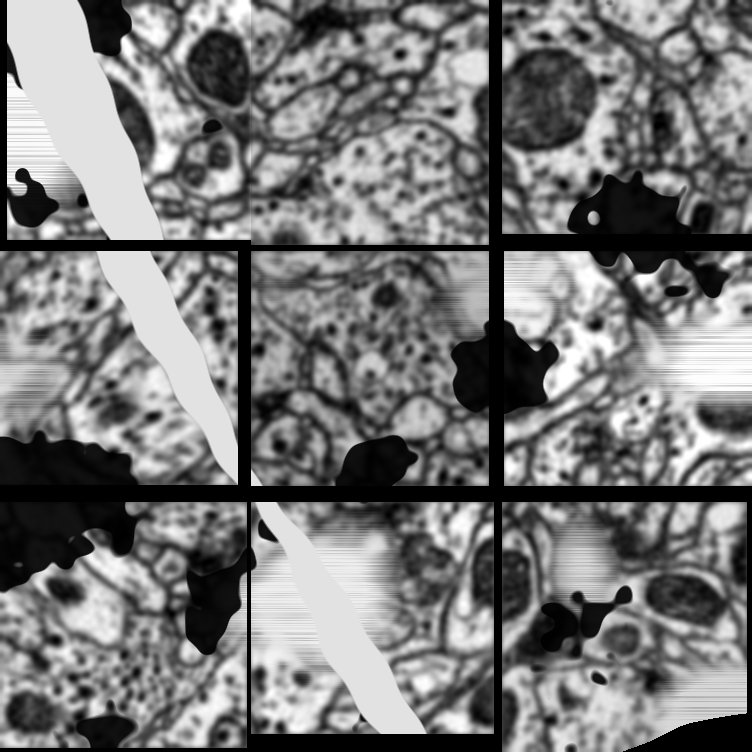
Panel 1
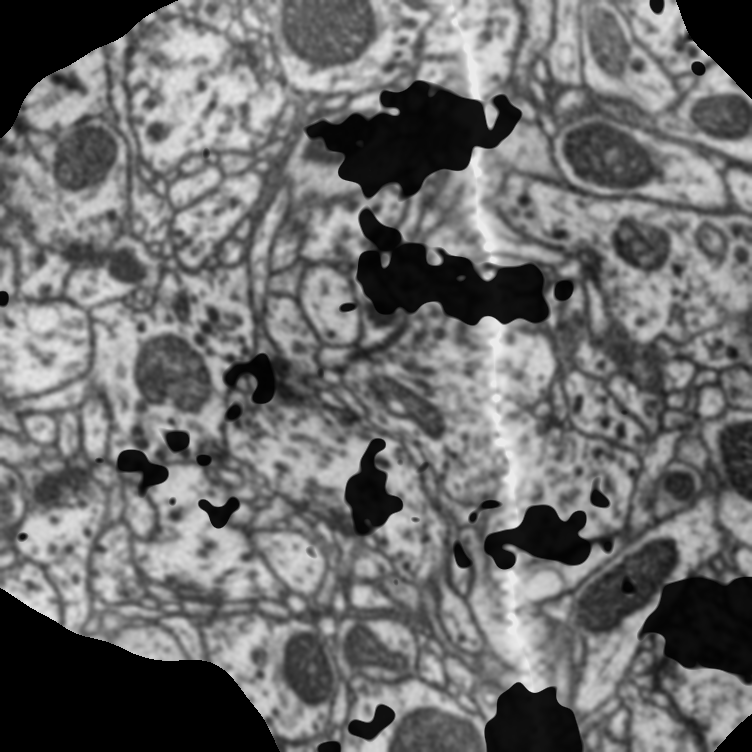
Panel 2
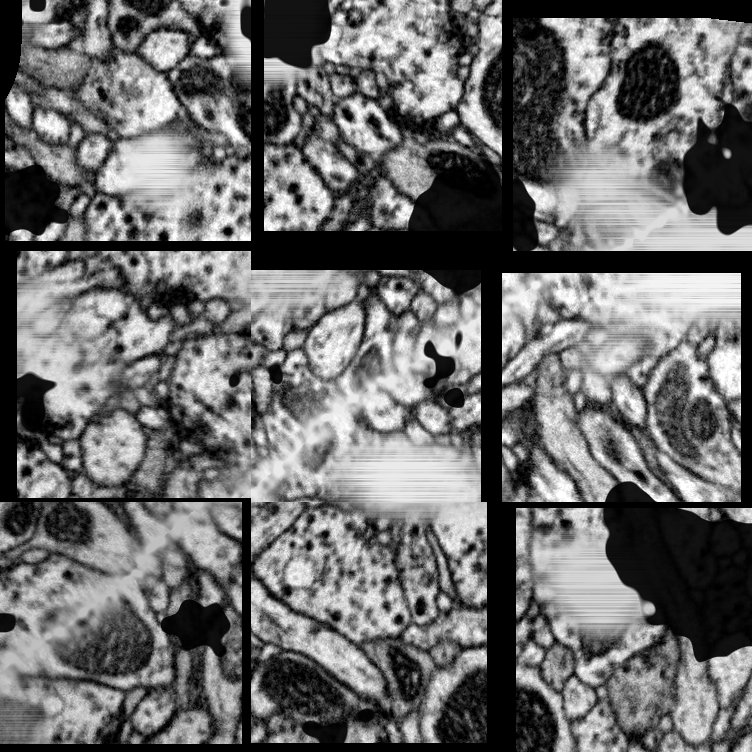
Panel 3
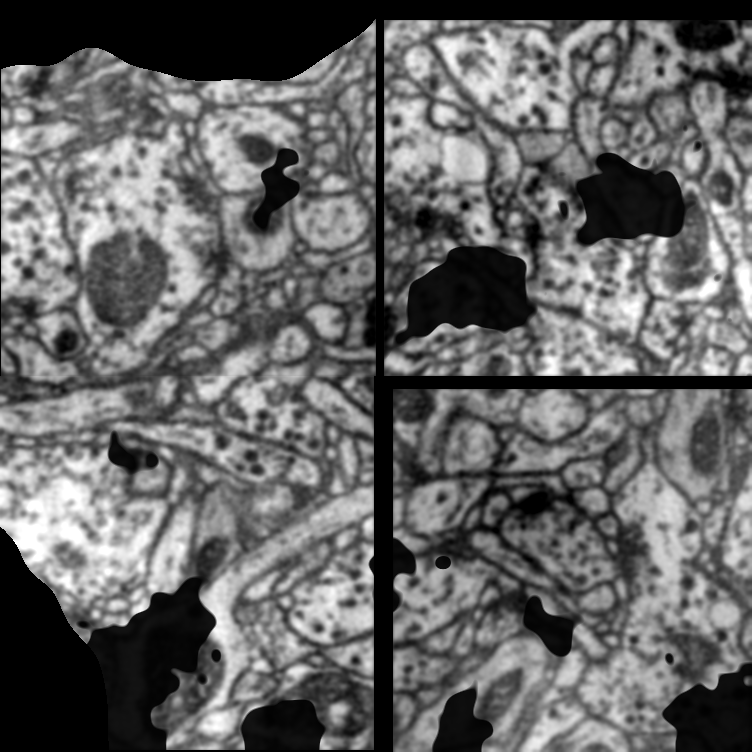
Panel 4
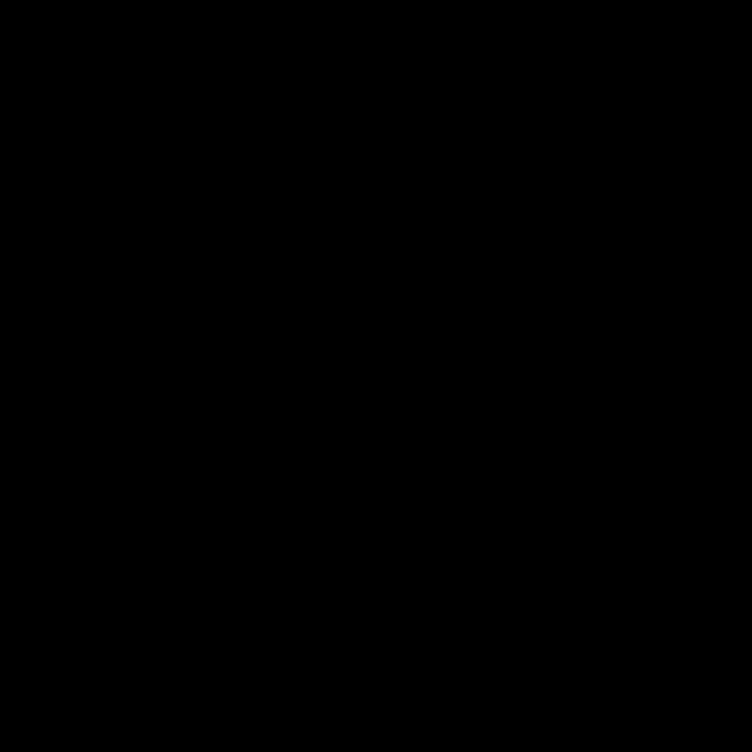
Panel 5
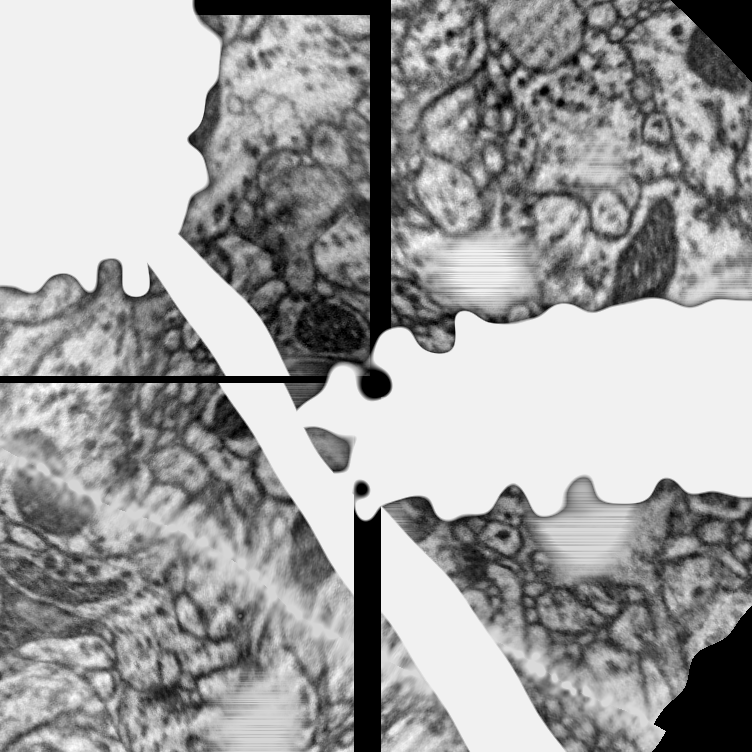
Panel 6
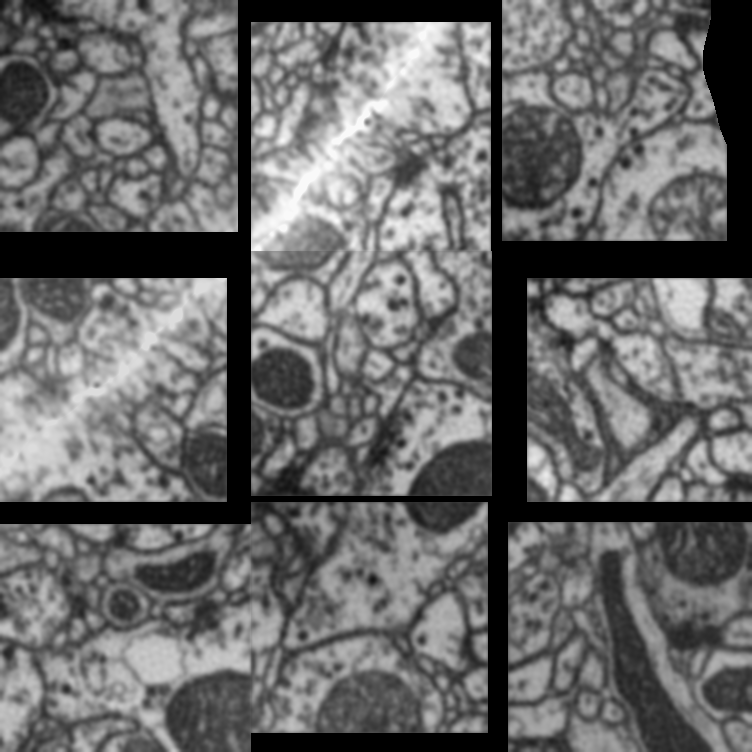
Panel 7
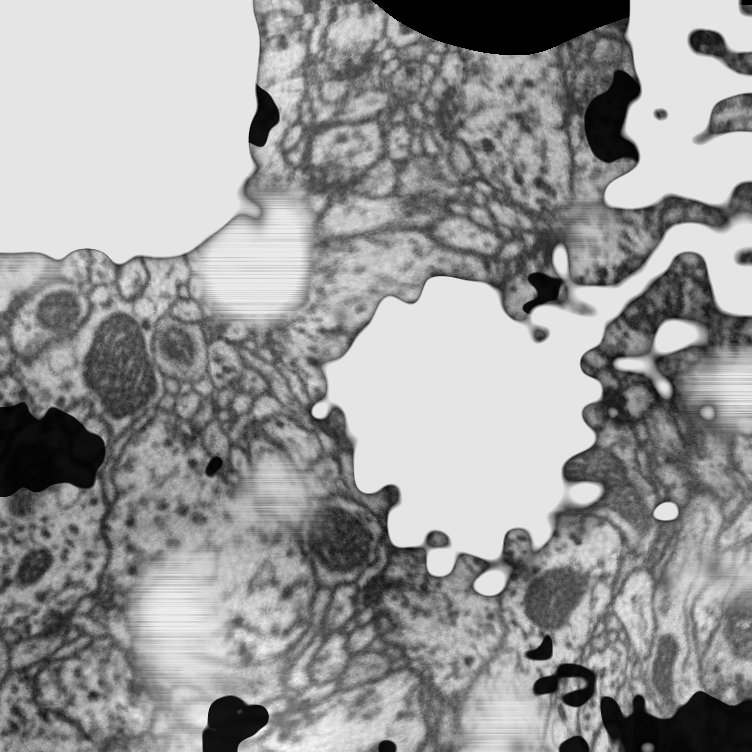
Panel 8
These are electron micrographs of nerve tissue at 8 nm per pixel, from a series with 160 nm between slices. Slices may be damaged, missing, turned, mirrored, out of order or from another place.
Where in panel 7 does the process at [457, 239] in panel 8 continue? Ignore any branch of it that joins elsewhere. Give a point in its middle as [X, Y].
[373, 159]

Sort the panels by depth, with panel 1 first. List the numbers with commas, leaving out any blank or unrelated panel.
1, 2, 3, 4, 6, 7, 8

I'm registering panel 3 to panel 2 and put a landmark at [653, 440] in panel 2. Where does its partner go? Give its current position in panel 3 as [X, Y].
[429, 625]

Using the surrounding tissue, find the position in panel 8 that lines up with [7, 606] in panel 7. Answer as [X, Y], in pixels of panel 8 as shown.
[56, 691]

